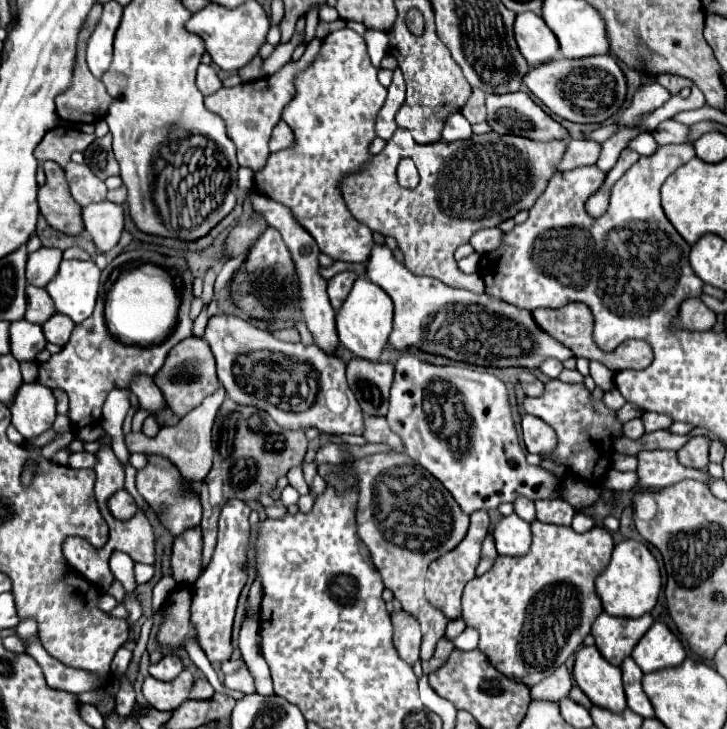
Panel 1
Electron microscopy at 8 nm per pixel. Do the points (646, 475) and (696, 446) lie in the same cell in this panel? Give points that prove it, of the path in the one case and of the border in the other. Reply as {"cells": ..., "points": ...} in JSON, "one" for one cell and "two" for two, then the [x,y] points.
{"cells":"two","points":[[677,452],[677,457],[679,458],[679,461],[683,465],[685,465],[685,467],[692,467],[693,469],[705,470]]}

